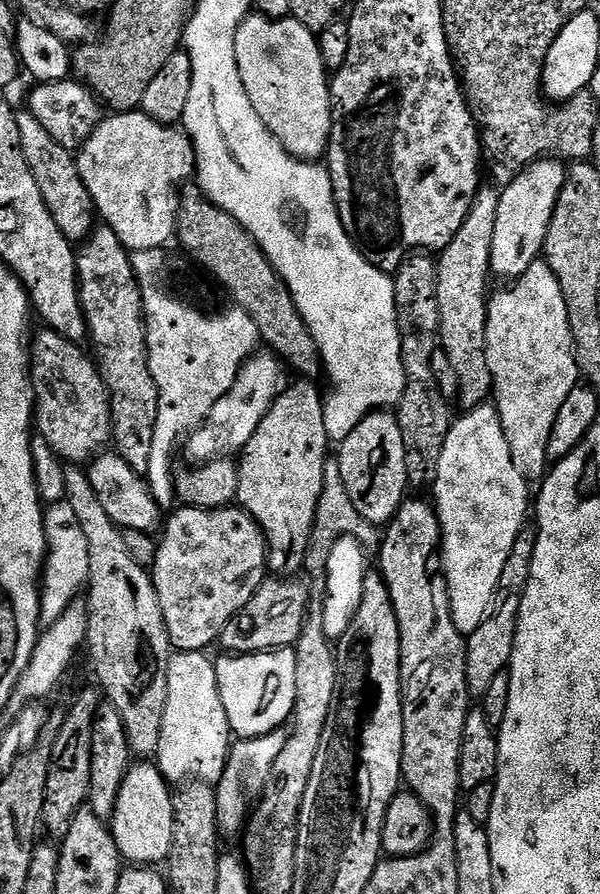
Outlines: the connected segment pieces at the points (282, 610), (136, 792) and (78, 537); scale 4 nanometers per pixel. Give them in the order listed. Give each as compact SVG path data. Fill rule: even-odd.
M268 578L250 598L250 602L222 630L218 644L228 654L249 656L259 652L276 652L280 648L292 648L304 629L304 621L310 615L310 592L296 578Z
M136 762L129 768L118 794L110 827L121 857L136 866L160 866L172 854L174 842L173 789L155 763Z
M67 502L51 505L44 517L44 525L48 528L48 558L44 561L44 571L42 573L41 607L45 617L56 618L65 608L69 608L74 603L79 597L76 595L79 592L81 595L89 583L90 546L86 534L83 533L82 526L78 522L78 514L74 514L74 510Z

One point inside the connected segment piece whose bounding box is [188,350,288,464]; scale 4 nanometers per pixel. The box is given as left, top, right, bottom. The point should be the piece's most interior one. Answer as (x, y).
(234, 419)

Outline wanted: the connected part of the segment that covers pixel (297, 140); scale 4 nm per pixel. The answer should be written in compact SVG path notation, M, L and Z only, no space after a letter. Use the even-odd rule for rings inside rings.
M259 14L249 15L242 21L240 27L234 33L234 51L236 54L236 70L235 75L240 76L239 87L245 96L250 98L250 106L254 106L254 110L258 114L258 118L262 118L262 122L274 134L274 138L290 153L296 160L306 160L316 162L321 159L328 151L328 141L332 139L332 94L330 91L330 76L324 66L324 60L320 57L320 41L317 33L311 32L302 22L285 18L283 20L270 20L267 16Z

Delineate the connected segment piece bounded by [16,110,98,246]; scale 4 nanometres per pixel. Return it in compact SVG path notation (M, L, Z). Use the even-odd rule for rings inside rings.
M20 110L16 112L16 121L18 122L18 134L20 135L20 149L24 155L24 161L30 166L30 174L34 174L34 182L38 182L38 190L42 190L42 198L54 218L58 222L58 230L73 246L80 246L85 243L92 235L98 224L98 213L96 203L90 198L90 190L86 190L86 182L82 182L82 174L76 165L76 156L73 149L62 146L53 135L42 126L42 122L34 116L32 112Z

